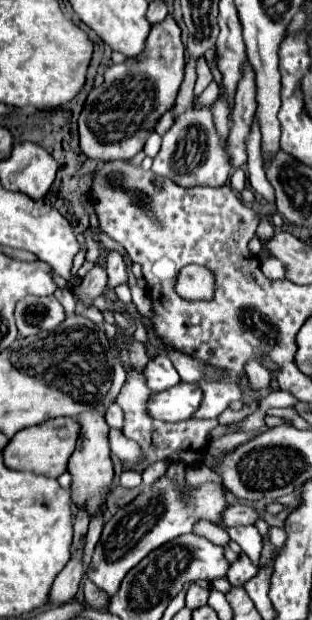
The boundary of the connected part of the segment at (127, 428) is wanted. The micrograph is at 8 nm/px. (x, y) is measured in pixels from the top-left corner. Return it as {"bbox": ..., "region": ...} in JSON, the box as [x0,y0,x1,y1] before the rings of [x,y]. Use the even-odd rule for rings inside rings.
{"bbox":[116,344,218,472],"region":[[[122,344],[122,364],[126,368],[126,384],[122,386],[116,402],[118,406],[124,410],[124,436],[128,436],[130,440],[138,442],[142,452],[144,452],[144,462],[138,466],[130,466],[124,464],[124,468],[134,468],[138,472],[142,472],[148,464],[156,462],[156,460],[172,460],[172,462],[184,462],[184,464],[198,464],[202,460],[206,442],[208,442],[208,432],[218,426],[218,420],[186,420],[186,422],[160,422],[160,420],[152,420],[146,414],[146,402],[150,396],[150,390],[144,384],[144,376],[142,372],[134,372],[130,370],[128,364],[128,354],[126,354],[126,346]]]}

